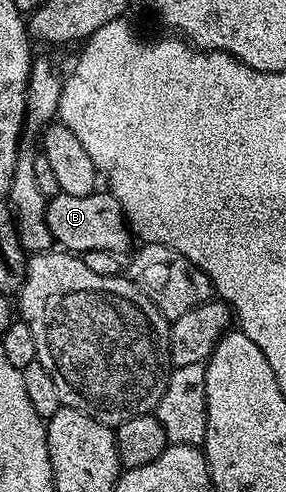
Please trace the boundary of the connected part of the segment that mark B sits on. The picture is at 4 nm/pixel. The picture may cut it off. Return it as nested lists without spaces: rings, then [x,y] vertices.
[[[96,191],[89,195],[59,192],[47,202],[47,222],[52,242],[68,253],[82,255],[89,251],[109,251],[123,255],[123,252],[126,254],[132,248],[131,226],[127,224],[127,219],[123,215],[121,203],[117,203],[110,191]]]

